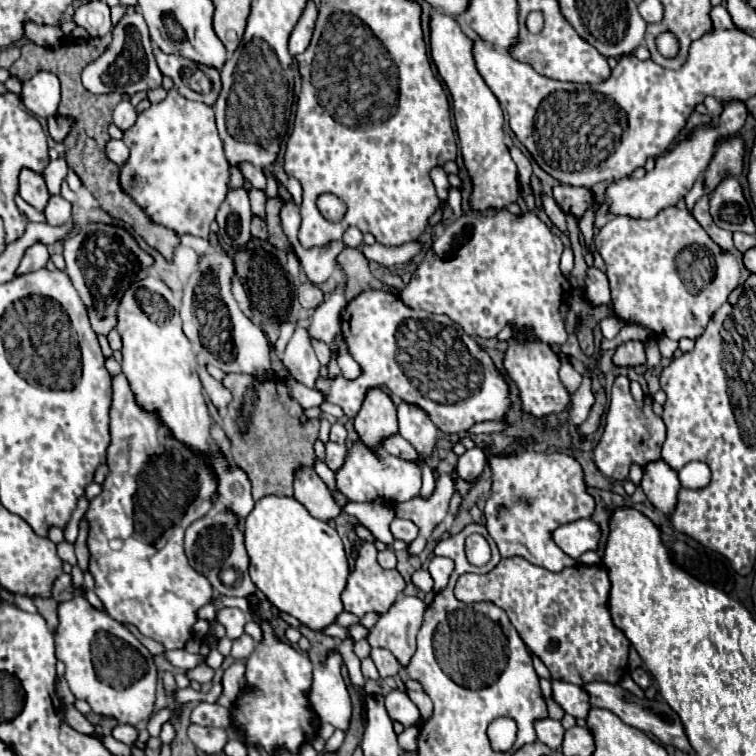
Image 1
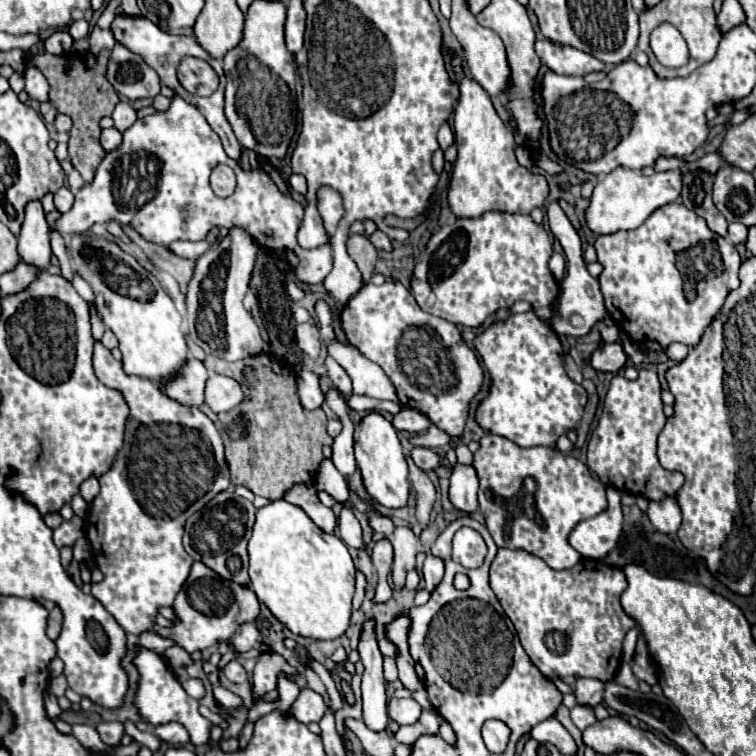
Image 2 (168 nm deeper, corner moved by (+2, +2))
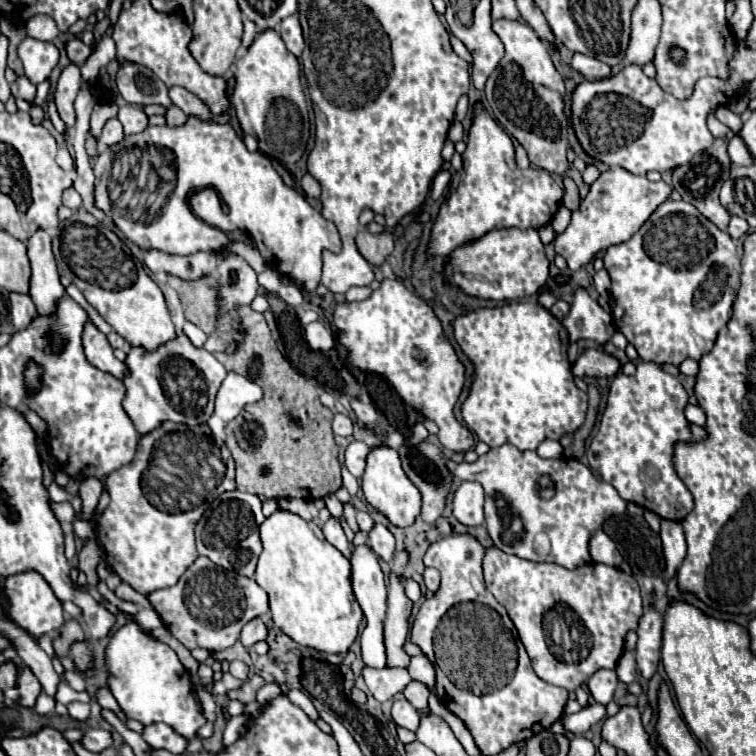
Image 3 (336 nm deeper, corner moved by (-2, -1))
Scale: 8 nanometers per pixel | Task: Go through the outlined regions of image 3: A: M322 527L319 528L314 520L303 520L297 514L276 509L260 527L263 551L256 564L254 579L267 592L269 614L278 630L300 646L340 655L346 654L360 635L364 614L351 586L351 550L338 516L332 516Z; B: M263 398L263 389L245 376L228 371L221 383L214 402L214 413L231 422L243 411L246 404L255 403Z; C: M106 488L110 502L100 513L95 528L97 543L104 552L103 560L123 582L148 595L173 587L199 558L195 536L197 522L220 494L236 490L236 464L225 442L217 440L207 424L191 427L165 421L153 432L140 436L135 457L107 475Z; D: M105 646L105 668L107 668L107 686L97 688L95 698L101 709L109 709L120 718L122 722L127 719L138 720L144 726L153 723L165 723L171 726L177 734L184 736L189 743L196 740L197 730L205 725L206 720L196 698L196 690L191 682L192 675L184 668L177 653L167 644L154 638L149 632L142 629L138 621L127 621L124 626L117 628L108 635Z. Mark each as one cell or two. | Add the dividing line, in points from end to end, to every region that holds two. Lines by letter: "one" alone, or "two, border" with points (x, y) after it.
A: two, border (322, 528), (321, 531), (324, 537), (348, 559)
B: one
C: one
D: two, border (109, 688), (118, 708), (127, 718)

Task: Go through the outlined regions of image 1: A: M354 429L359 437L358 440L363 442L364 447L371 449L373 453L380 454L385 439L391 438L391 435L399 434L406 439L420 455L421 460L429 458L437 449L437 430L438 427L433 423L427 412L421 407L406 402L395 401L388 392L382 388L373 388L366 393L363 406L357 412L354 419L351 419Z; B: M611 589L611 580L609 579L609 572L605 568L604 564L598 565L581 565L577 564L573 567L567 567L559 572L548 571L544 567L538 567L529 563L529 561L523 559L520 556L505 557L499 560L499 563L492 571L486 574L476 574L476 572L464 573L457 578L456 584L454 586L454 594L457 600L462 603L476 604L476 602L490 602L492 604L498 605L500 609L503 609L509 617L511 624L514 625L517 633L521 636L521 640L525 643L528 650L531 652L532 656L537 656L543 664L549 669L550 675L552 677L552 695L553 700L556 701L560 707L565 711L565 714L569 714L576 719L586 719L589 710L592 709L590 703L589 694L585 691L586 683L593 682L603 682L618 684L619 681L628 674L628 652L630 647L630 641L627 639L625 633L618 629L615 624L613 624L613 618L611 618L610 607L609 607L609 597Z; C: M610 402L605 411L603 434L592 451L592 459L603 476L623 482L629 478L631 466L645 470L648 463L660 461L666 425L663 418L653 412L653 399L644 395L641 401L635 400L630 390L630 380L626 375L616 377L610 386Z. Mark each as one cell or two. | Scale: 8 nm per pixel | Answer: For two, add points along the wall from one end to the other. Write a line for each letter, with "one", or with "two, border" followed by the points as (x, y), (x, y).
A: two, border (396, 403), (397, 418), (398, 433)
B: two, border (552, 680), (564, 680), (583, 686)
C: one

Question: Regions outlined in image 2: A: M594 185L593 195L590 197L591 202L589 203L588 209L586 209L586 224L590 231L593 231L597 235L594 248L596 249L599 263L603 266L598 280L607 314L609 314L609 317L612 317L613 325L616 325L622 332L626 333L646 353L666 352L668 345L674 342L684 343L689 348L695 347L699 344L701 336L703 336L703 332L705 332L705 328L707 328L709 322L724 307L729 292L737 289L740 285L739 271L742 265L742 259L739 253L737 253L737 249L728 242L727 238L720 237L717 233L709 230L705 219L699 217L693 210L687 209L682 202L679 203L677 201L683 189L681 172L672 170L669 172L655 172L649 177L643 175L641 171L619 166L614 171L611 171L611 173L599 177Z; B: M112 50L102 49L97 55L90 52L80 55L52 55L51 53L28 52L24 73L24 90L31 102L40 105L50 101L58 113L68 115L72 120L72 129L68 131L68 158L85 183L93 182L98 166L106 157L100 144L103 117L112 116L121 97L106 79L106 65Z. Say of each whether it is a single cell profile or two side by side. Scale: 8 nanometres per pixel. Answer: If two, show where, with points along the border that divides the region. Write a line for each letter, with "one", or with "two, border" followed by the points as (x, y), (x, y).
A: two, border (676, 201), (659, 206), (641, 224), (634, 228), (601, 233), (597, 236)
B: two, border (28, 67), (34, 66), (49, 83), (49, 100)

